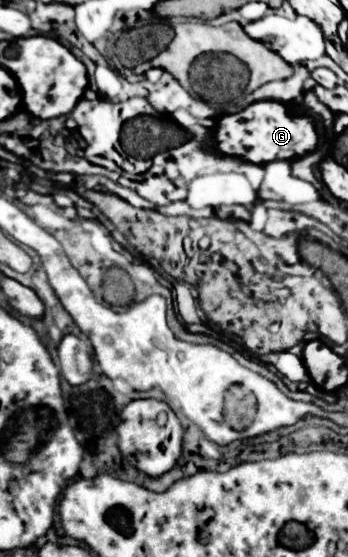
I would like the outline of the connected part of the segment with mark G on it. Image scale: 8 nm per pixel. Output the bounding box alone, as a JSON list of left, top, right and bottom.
[214,100,318,164]

